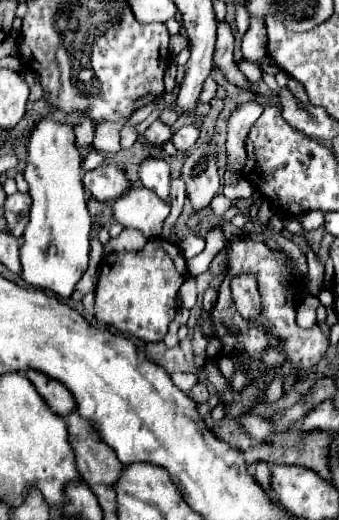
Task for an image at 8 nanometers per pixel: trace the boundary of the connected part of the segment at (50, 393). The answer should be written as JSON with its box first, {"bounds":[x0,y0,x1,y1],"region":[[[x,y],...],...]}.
{"bounds":[26,370,76,416],"region":[[[28,370],[26,372],[28,378],[32,380],[32,384],[36,386],[38,394],[46,400],[46,404],[58,414],[58,416],[70,416],[76,410],[76,402],[74,396],[66,390],[64,384],[56,382],[54,378],[48,378],[46,374],[40,374],[36,370]]]}

